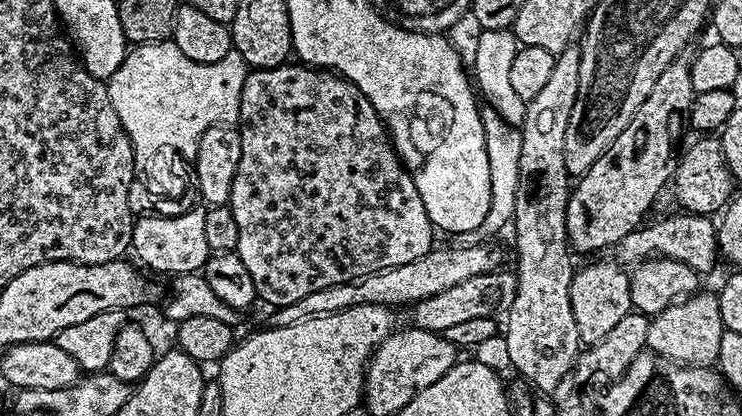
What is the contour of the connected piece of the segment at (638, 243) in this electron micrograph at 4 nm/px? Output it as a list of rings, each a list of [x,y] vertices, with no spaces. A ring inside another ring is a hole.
[[[677,211],[677,216],[668,216],[665,220],[656,220],[635,228],[626,238],[614,245],[614,256],[621,265],[635,266],[641,260],[653,256],[665,256],[678,262],[686,262],[697,274],[705,274],[718,261],[720,241],[718,228],[712,216],[699,216],[693,212]]]

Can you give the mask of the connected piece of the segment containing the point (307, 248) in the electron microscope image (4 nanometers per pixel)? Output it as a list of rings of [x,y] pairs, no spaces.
[[[299,62],[249,71],[246,82],[242,86],[238,131],[242,138],[242,158],[238,158],[238,170],[234,174],[234,186],[228,199],[234,220],[238,224],[238,242],[235,251],[250,273],[257,297],[261,301],[265,300],[273,309],[290,306],[291,303],[298,302],[308,294],[328,286],[338,286],[354,278],[374,274],[378,270],[406,266],[406,262],[414,262],[432,251],[434,229],[426,214],[426,206],[422,206],[422,198],[414,186],[412,176],[397,156],[388,130],[384,127],[384,121],[376,113],[366,94],[362,94],[358,86],[354,86],[344,77],[336,75],[335,72],[309,68]]]

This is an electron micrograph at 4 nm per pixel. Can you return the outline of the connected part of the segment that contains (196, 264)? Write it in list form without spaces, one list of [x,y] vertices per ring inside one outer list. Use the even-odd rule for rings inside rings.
[[[200,207],[192,208],[189,212],[177,211],[174,216],[153,214],[139,217],[132,226],[131,255],[136,255],[135,259],[152,274],[200,272],[210,255],[205,237],[206,216],[205,209]]]

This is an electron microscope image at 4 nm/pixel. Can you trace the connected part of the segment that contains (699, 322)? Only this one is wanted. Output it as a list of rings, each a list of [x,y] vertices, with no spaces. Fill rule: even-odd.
[[[704,291],[677,300],[649,319],[647,351],[693,367],[709,367],[717,361],[722,334],[726,329],[722,322],[719,295],[715,291]]]

